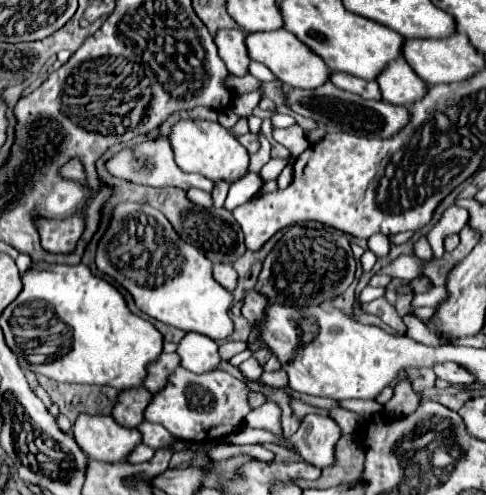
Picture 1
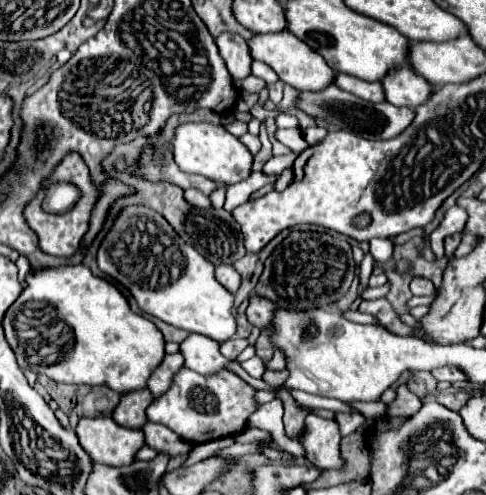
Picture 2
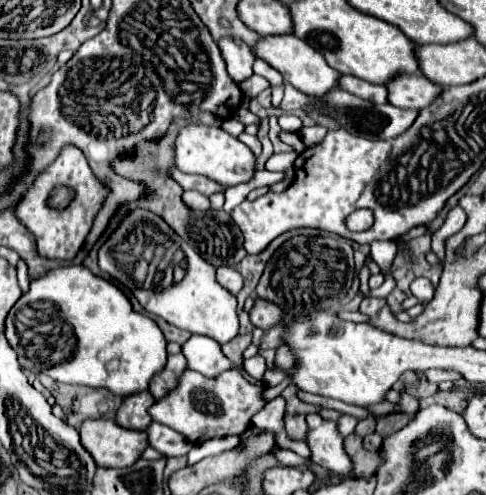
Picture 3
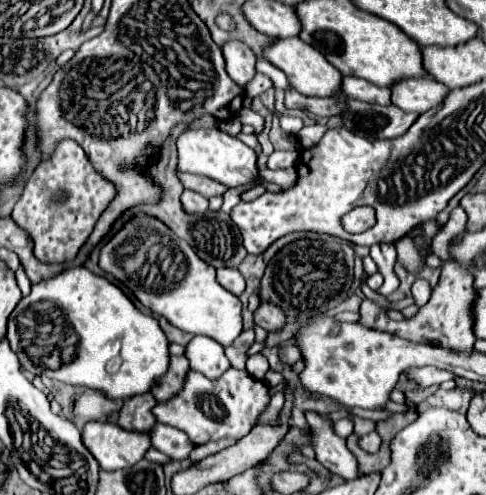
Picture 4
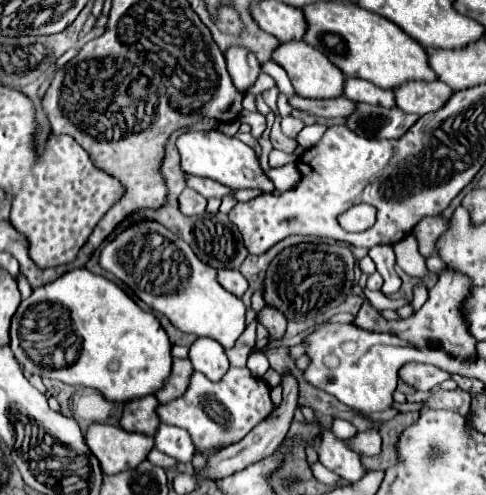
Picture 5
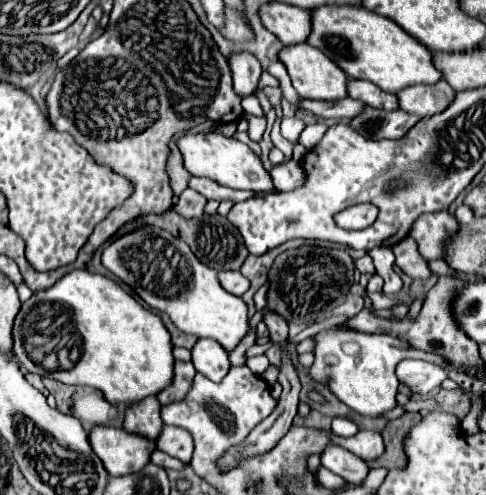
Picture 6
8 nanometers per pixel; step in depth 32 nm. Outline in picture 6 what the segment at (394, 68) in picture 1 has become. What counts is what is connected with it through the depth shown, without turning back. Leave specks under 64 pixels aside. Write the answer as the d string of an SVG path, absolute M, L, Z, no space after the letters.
M444 80L436 84L412 84L398 92L398 106L420 118L442 112L456 96L454 88L448 88Z

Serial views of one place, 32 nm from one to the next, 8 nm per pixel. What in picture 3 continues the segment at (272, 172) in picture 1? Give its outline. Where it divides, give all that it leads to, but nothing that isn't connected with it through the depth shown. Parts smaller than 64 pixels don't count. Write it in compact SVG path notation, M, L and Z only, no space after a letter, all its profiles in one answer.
M286 152L286 154L274 154L268 162L266 162L266 170L270 172L284 172L288 168L294 166L294 160L296 160L296 152Z

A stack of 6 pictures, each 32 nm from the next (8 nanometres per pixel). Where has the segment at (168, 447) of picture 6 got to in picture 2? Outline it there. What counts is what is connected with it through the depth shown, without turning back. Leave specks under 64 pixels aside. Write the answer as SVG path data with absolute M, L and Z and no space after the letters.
M148 422L142 426L142 432L144 432L146 446L150 446L158 452L168 452L168 454L176 456L176 454L186 454L192 448L192 444L188 444L186 440L180 440L180 436L176 436L172 430L164 428L162 424Z

